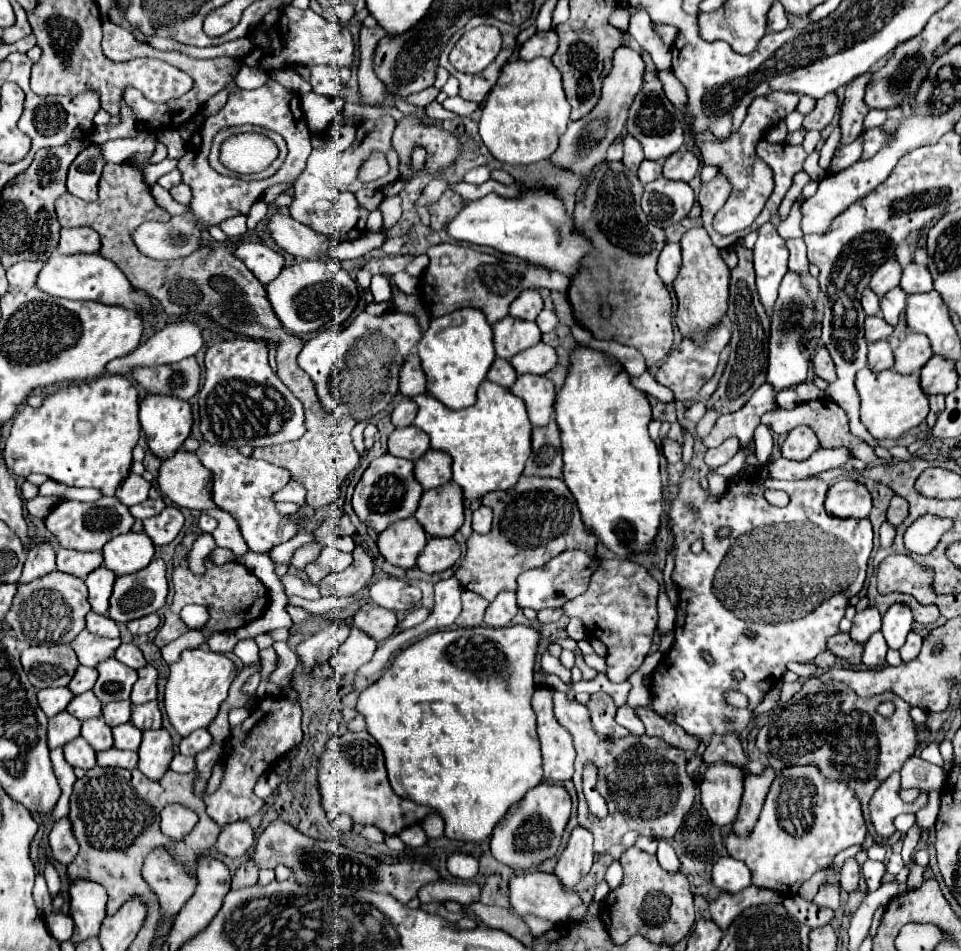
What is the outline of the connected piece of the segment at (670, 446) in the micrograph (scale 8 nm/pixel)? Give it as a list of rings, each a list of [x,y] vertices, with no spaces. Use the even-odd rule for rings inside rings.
[[[667,440],[663,442],[663,454],[667,458],[669,464],[675,464],[681,460],[681,444],[677,444],[675,440]]]

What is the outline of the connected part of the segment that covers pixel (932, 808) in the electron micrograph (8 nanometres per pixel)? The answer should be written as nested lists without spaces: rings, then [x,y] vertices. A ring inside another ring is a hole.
[[[929,792],[929,804],[917,812],[917,826],[919,826],[919,834],[923,834],[925,830],[935,826],[935,818],[939,812],[939,804],[941,804],[941,792]]]

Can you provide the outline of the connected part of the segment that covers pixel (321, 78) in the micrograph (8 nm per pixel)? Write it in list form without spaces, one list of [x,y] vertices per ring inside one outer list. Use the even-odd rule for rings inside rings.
[[[315,66],[315,68],[311,68],[311,86],[317,94],[337,94],[347,84],[339,78],[335,68]]]

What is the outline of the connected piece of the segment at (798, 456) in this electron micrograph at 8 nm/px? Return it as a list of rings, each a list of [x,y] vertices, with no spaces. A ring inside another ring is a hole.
[[[795,428],[789,432],[781,452],[783,458],[789,460],[807,460],[817,448],[819,442],[815,440],[815,432],[811,432],[811,428]]]

